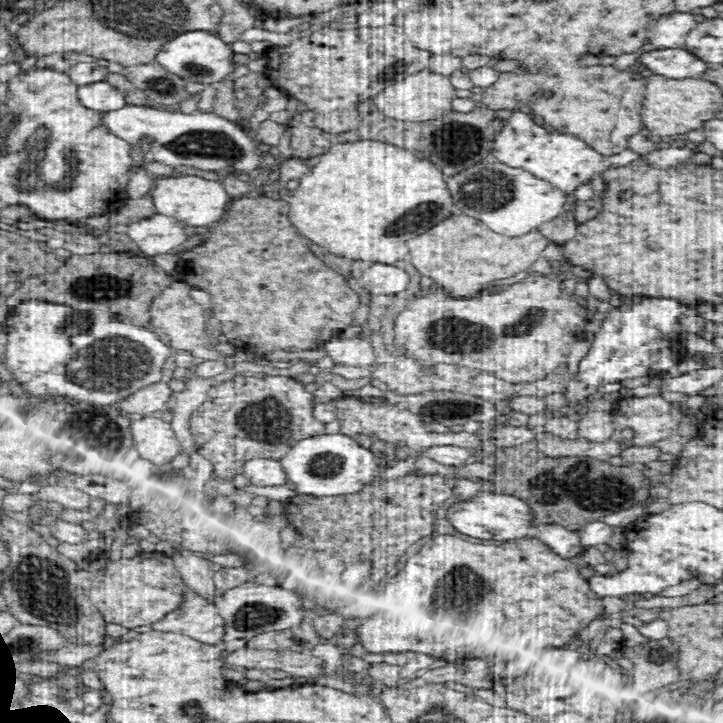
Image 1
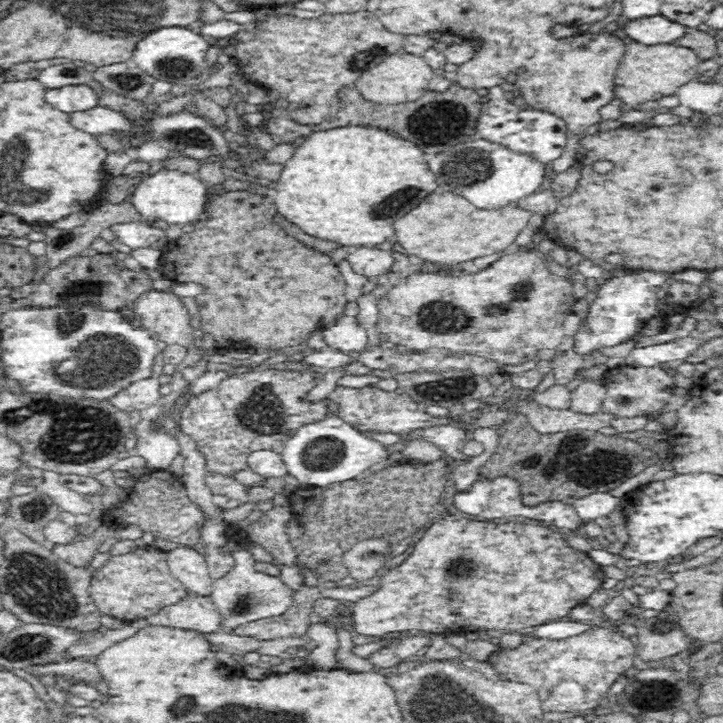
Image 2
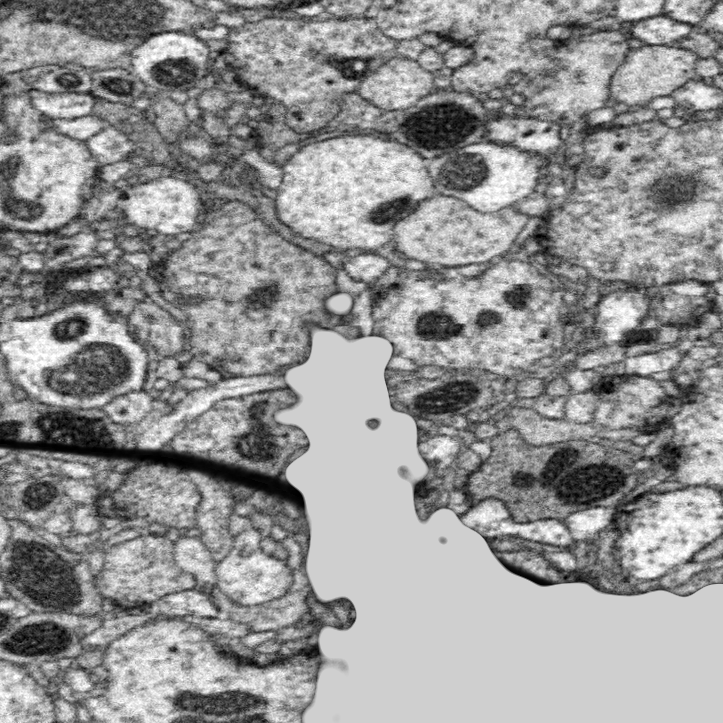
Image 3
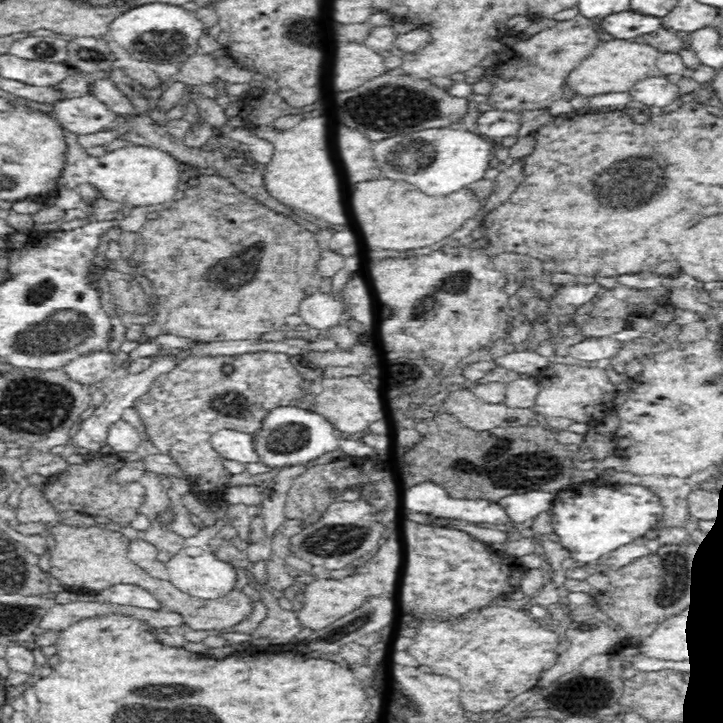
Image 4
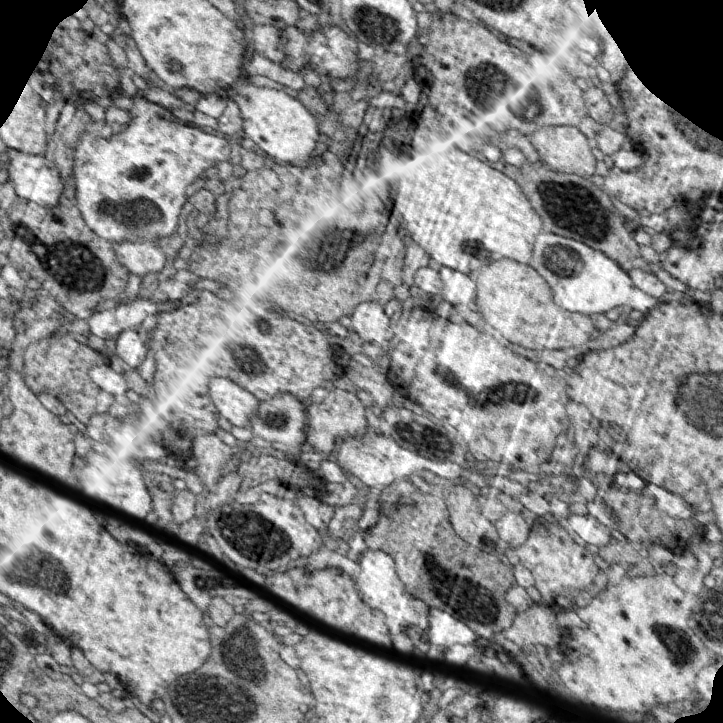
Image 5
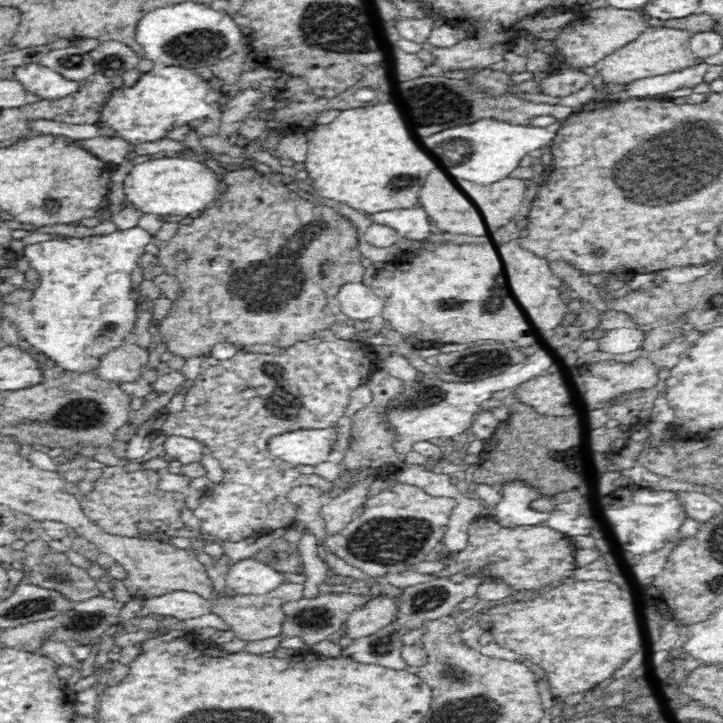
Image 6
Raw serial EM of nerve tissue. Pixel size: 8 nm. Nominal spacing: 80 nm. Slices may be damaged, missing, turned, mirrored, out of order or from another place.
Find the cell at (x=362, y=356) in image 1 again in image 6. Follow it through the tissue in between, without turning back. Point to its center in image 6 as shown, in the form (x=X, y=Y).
(x=359, y=301)

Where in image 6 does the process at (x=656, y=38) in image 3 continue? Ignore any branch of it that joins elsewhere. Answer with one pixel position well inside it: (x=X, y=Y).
(x=670, y=8)

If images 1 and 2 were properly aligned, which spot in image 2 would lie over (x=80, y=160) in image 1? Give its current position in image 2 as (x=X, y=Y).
(x=61, y=162)

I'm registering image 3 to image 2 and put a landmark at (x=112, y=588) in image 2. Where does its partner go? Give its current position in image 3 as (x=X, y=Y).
(x=115, y=576)

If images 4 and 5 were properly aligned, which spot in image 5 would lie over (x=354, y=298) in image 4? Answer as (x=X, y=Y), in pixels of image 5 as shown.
(x=404, y=333)

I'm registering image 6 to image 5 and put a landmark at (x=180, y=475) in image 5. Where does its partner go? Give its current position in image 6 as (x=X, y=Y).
(x=292, y=532)

